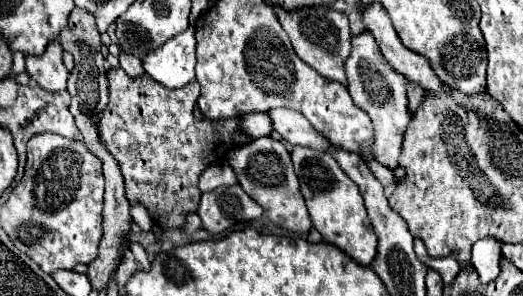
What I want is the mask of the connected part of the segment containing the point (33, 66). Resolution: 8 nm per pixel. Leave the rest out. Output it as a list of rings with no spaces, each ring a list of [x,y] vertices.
[[[59,41],[47,45],[41,57],[25,57],[25,61],[27,61],[27,73],[39,87],[51,93],[59,93],[67,89],[69,71],[63,65],[63,49]]]

